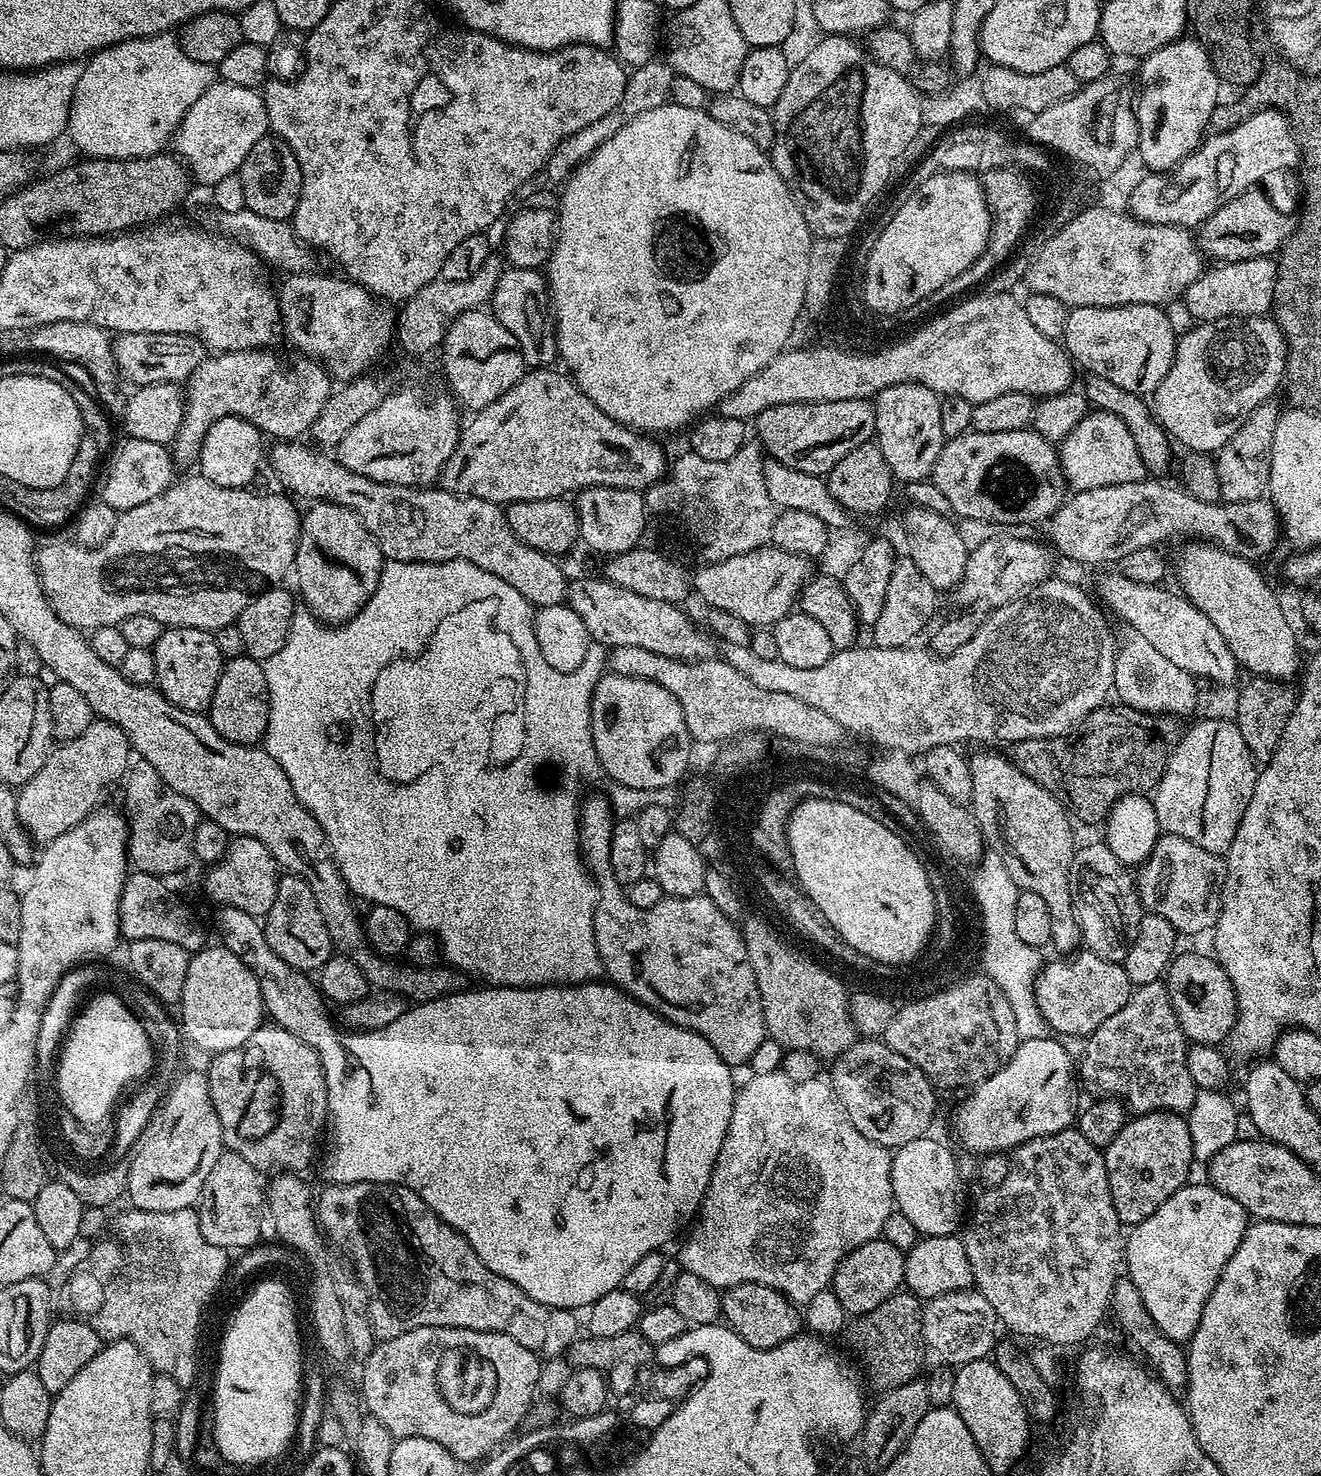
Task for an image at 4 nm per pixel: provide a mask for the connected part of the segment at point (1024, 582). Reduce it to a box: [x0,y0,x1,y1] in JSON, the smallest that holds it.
[954,534,1053,610]

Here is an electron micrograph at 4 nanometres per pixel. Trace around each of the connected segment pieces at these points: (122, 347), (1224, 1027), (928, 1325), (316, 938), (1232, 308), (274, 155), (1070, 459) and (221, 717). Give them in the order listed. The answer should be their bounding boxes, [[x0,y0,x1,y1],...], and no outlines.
[[113,332,206,387],[1166,952,1236,1045],[922,1288,1000,1366],[263,874,334,974],[1182,256,1275,322],[238,134,304,221],[1059,411,1149,492],[206,654,268,745]]

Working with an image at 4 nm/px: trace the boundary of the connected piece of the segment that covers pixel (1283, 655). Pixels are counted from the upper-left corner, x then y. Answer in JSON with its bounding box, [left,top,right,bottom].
[1176,542,1302,682]

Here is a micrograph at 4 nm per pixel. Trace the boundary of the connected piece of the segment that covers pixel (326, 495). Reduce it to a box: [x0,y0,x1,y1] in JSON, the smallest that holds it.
[270,442,570,609]

